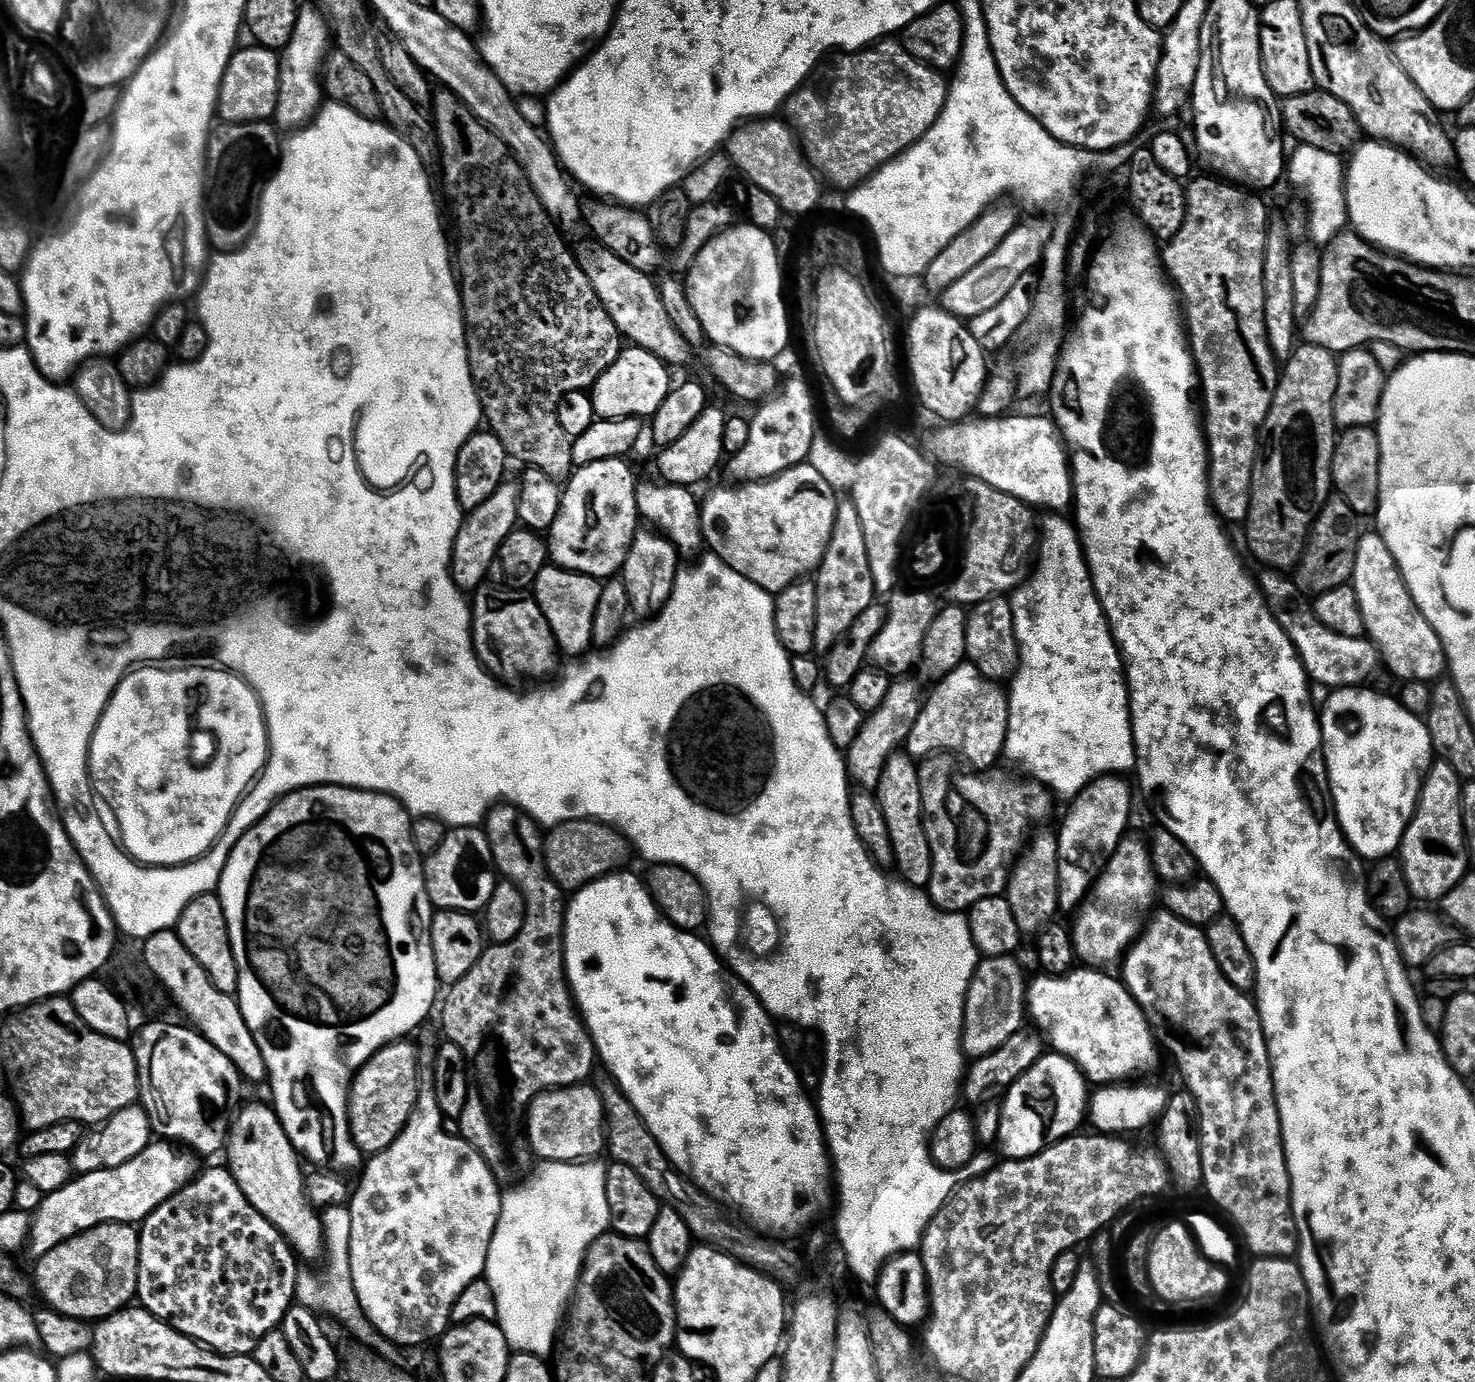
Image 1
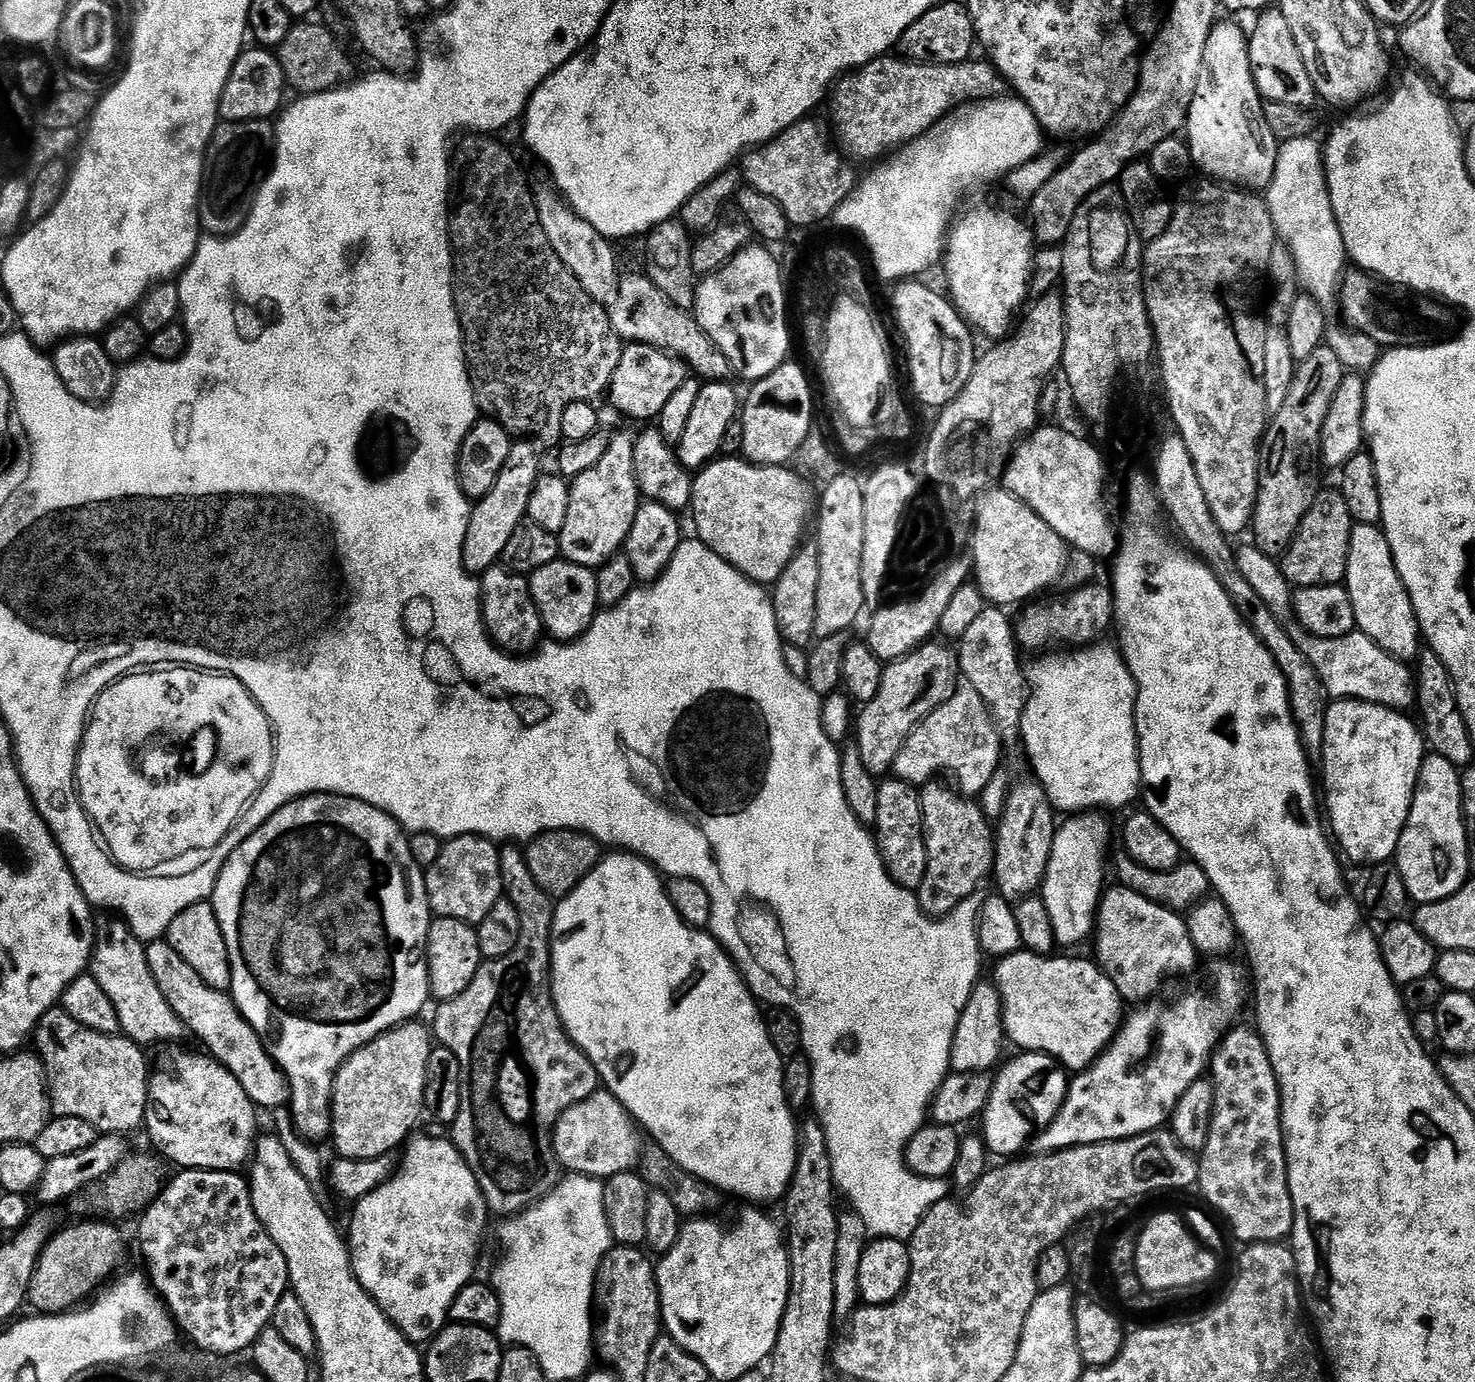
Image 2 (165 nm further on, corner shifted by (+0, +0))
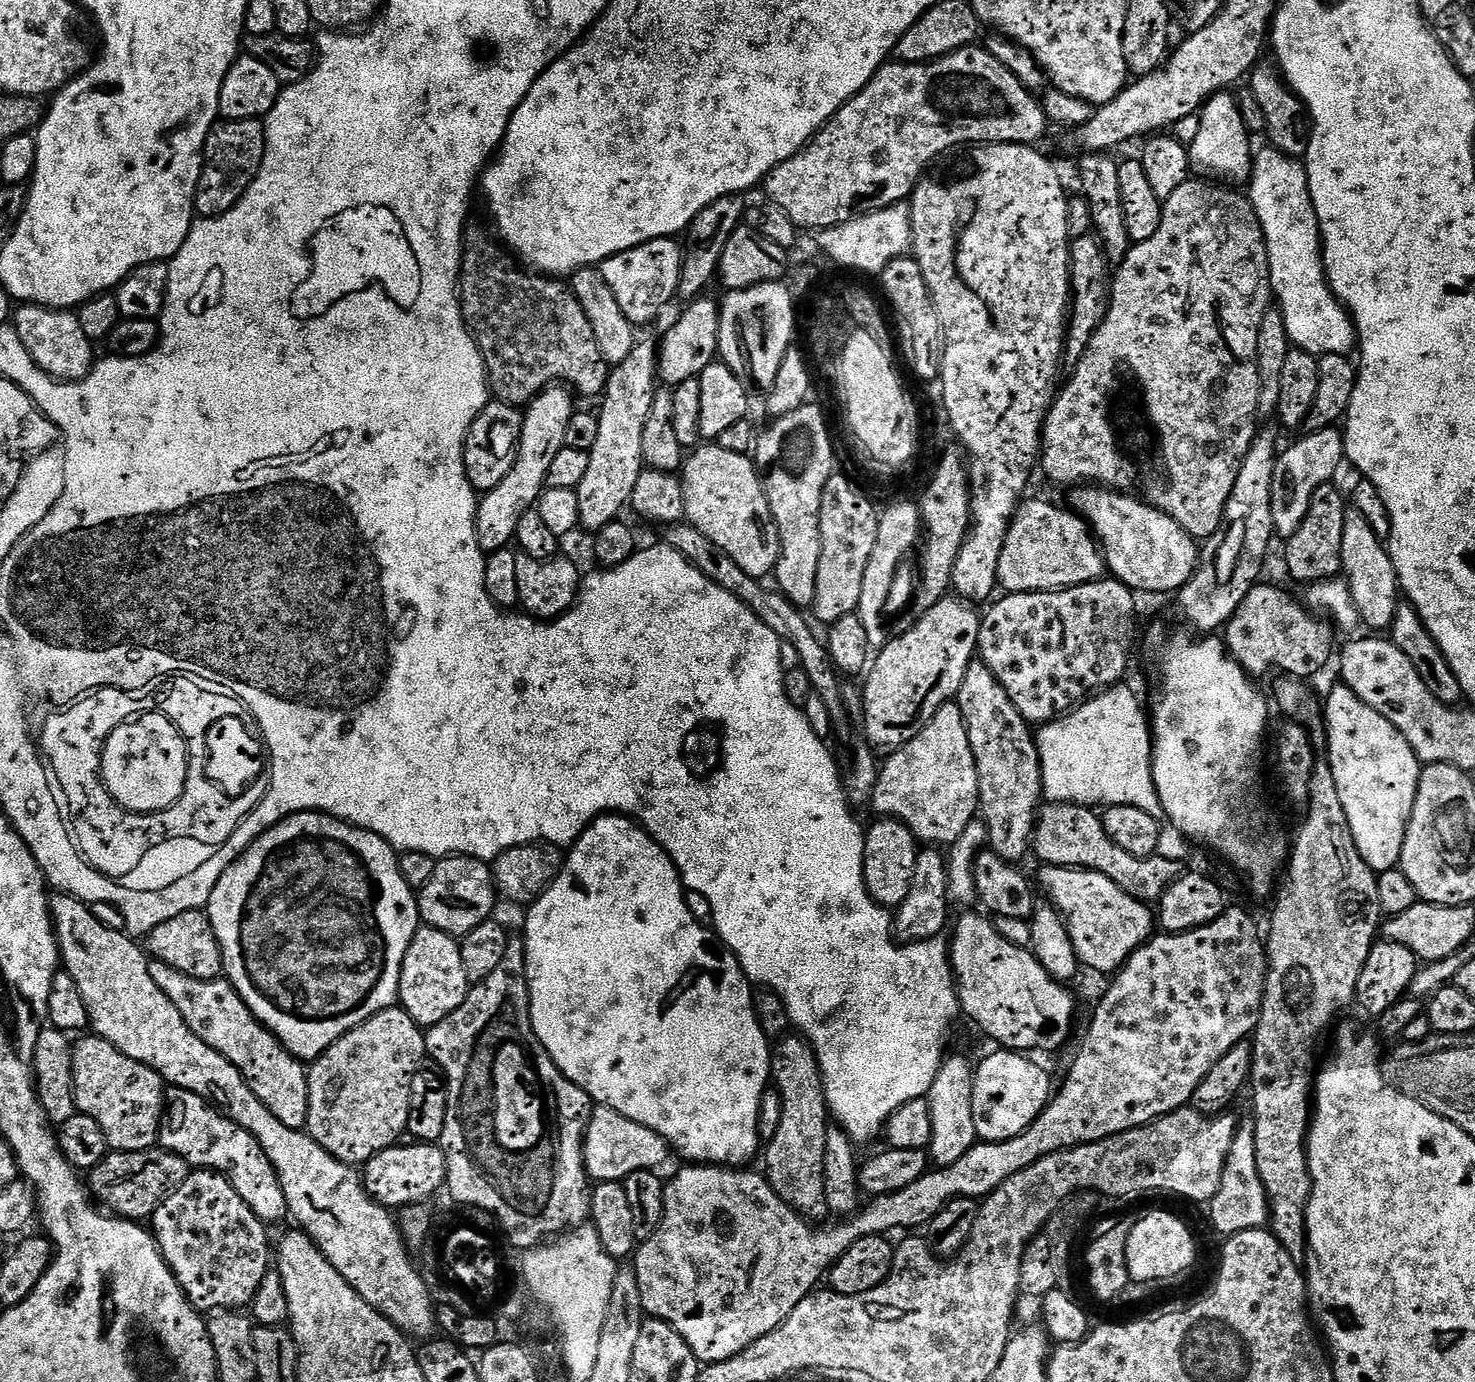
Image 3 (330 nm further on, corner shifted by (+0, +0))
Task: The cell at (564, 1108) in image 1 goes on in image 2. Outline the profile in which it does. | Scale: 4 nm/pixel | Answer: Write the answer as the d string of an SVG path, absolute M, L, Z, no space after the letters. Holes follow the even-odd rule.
M597 1090L588 1100L570 1106L552 1129L552 1149L569 1173L607 1178L633 1171L642 1156L641 1133L632 1115L607 1090Z

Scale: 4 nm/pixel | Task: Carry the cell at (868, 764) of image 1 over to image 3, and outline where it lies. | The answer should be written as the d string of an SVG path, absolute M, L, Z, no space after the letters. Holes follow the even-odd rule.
M945 598L938 601L916 623L909 632L893 635L883 648L875 653L867 669L868 681L862 687L862 713L864 712L864 732L867 743L877 753L891 754L910 742L934 718L940 707L955 701L960 693L962 678L974 662L980 643L981 613L975 612L971 603L959 598Z

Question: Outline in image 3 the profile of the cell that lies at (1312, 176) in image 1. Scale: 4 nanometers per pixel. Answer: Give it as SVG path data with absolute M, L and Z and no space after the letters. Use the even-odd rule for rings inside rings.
M1264 146L1255 153L1252 161L1252 178L1250 181L1250 199L1252 208L1258 214L1258 222L1266 238L1268 265L1272 279L1272 295L1282 318L1285 320L1286 334L1299 351L1309 352L1317 358L1338 354L1348 356L1357 347L1356 326L1348 314L1347 308L1332 293L1328 276L1324 273L1324 253L1320 242L1320 223L1310 198L1307 167L1299 159L1282 154L1278 149Z

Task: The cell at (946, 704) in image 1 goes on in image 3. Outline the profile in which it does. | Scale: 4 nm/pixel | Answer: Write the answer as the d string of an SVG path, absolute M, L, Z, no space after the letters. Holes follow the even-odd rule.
M949 702L940 707L917 736L885 760L888 761L885 764L883 761L870 801L870 808L877 812L875 815L900 820L924 846L944 846L940 844L952 844L961 839L968 823L977 819L980 791L978 766L974 762L974 750L970 750L970 734L966 734L966 722L959 704Z

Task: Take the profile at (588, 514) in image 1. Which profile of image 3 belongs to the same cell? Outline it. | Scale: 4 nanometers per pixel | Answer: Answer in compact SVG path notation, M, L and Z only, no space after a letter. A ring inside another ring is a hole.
M642 339L636 342L626 360L608 373L608 387L602 393L604 405L598 411L598 442L588 453L590 466L586 478L576 489L580 528L594 534L602 526L617 519L623 508L629 507L634 494L634 482L646 465L642 458L642 430L650 418L652 403L658 391L658 348Z

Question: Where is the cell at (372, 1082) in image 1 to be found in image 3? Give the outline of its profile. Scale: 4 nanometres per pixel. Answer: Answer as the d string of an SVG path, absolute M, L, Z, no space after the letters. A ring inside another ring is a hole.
M393 1006L371 1016L311 1061L306 1131L343 1164L364 1166L408 1132L412 1083L426 1060L425 1033L410 1014Z

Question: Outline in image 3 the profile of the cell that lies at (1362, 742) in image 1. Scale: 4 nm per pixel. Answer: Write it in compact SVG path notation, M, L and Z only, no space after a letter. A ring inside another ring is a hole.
M1337 686L1328 700L1326 696L1322 720L1326 732L1328 728L1328 767L1334 774L1334 782L1338 782L1338 798L1342 798L1354 846L1358 846L1358 854L1362 854L1373 872L1388 872L1400 862L1418 794L1422 762L1400 731L1348 688Z

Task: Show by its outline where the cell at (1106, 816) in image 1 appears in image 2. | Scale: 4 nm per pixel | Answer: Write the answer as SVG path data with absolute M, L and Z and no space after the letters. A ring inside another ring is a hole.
M1072 814L1068 821L1061 823L1054 834L1054 846L1050 846L1050 862L1046 866L1042 895L1054 927L1057 945L1064 950L1082 943L1095 931L1096 910L1100 897L1106 891L1104 884L1104 854L1108 850L1108 824L1100 814Z

